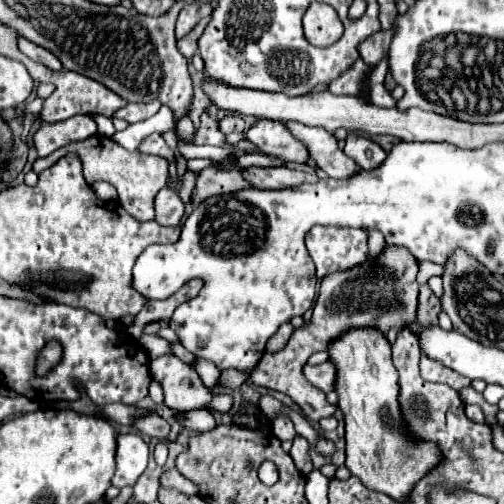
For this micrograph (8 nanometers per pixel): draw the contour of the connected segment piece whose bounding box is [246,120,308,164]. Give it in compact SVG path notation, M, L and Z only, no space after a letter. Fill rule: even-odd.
M258 120L248 132L248 140L254 142L260 152L268 156L278 156L288 162L298 162L306 164L308 162L308 152L302 142L298 142L282 122L272 122L272 120Z

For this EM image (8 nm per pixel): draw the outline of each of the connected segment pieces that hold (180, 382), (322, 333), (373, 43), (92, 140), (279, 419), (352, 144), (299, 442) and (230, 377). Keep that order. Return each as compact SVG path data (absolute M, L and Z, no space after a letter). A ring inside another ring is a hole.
M164 354L152 360L150 372L154 378L162 382L164 388L164 404L172 410L178 412L188 412L188 410L210 410L210 412L228 412L234 406L234 398L230 394L214 394L210 388L206 388L196 374L196 370L190 364L184 364L180 358Z
M386 244L378 258L368 256L364 264L324 276L320 284L320 296L314 306L312 322L306 328L294 332L288 344L280 352L274 354L266 352L262 356L262 362L252 370L250 380L256 386L288 394L304 410L310 422L334 416L336 408L328 404L326 394L322 390L318 390L304 378L302 366L314 352L328 350L328 346L334 340L338 340L342 334L354 328L376 328L386 336L390 328L402 330L408 324L414 324L418 310L416 274L418 274L418 264L416 258L410 254L410 250L404 246Z
M392 30L388 32L374 32L372 36L368 36L360 46L358 46L358 54L360 58L370 64L376 66L384 54L388 54L388 44L392 38Z
M96 134L96 136L90 136L82 142L74 142L70 146L64 146L62 150L56 150L54 154L50 154L46 158L38 158L34 162L34 172L40 174L42 170L54 166L66 154L80 156L84 178L88 184L92 184L96 180L110 182L118 192L118 202L122 204L122 208L130 216L134 216L140 222L154 220L154 198L156 198L158 190L162 190L168 184L168 160L164 160L160 156L148 156L142 152L128 152L122 146L118 146L114 140Z
M276 416L272 422L270 422L270 428L272 428L272 434L280 440L292 440L296 436L296 430L294 430L294 424L288 416Z
M348 132L344 152L362 166L362 170L374 170L386 160L386 152L366 136L356 132Z
M299 435L295 437L289 454L299 472L307 475L313 470L314 467L310 457L309 443L308 441L304 441L304 437Z
M224 370L218 378L218 386L228 386L228 388L238 388L242 382L248 380L248 374L238 374L236 370Z

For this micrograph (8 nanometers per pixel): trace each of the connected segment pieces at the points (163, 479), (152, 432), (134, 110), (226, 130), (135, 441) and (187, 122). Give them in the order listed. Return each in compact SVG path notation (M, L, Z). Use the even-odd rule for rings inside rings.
M176 468L172 470L166 470L162 476L160 476L160 486L170 486L170 488L176 488L176 490L182 490L186 494L196 494L196 486L184 478Z
M146 412L144 416L140 416L140 418L136 418L134 420L134 424L132 424L138 432L144 432L144 434L148 434L148 436L158 436L162 442L166 442L168 438L164 438L164 436L168 436L168 432L170 432L170 424L166 422L166 420L162 420L156 412Z
M148 102L148 104L126 104L122 110L118 110L118 114L114 114L116 118L124 118L126 122L140 122L142 118L150 118L158 112L160 102Z
M228 114L228 116L224 116L222 120L220 120L220 132L222 134L230 134L230 132L242 132L244 130L244 120L242 120L242 116L238 116L238 114Z
M120 434L116 438L116 474L112 486L134 486L148 466L148 444L138 434Z
M182 116L182 118L178 120L178 126L176 126L178 140L182 140L182 142L188 142L188 138L192 136L192 132L194 132L194 124L192 124L192 120L190 120L188 116Z

